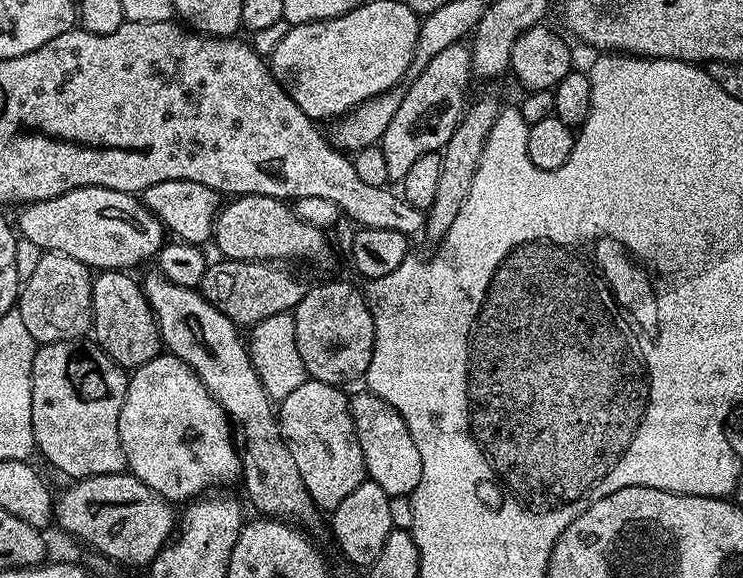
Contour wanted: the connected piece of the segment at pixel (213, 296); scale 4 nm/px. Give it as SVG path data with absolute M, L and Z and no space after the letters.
M223 258L217 261L217 264L216 261L209 263L206 274L202 274L198 291L237 326L251 326L266 318L274 318L274 314L292 312L302 302L306 284L279 263Z

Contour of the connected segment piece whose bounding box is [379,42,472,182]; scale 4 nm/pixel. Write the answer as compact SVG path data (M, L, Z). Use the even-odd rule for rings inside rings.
M459 42L446 46L446 50L435 55L430 66L426 66L426 70L422 70L422 74L418 74L418 78L404 88L402 106L398 106L394 119L390 121L390 126L386 126L386 134L379 143L382 155L386 158L389 181L403 181L410 166L414 166L422 154L440 152L446 142L450 142L450 134L454 134L466 107L464 91L468 88L471 73L471 47Z

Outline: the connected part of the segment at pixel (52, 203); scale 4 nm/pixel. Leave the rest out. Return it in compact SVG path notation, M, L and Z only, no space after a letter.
M86 186L63 192L54 198L36 200L33 204L23 205L19 211L20 217L14 220L14 224L23 239L34 242L41 252L70 254L70 258L78 258L78 262L93 270L132 270L143 260L151 261L166 243L164 223L147 208L139 195L130 192Z

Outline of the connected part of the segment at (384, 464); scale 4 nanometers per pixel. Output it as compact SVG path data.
M361 390L357 396L353 395L350 403L352 421L356 427L358 442L362 446L367 479L378 482L378 486L382 486L382 490L386 490L390 498L411 496L422 478L422 458L418 454L418 446L414 446L414 438L410 438L410 430L402 414L398 414L398 410L390 406L390 402L367 390Z

